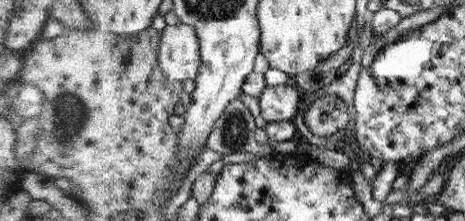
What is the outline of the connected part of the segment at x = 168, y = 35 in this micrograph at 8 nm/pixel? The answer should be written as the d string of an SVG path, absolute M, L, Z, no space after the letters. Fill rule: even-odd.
M169 25L161 39L160 60L169 81L197 80L201 76L201 37L193 25Z

